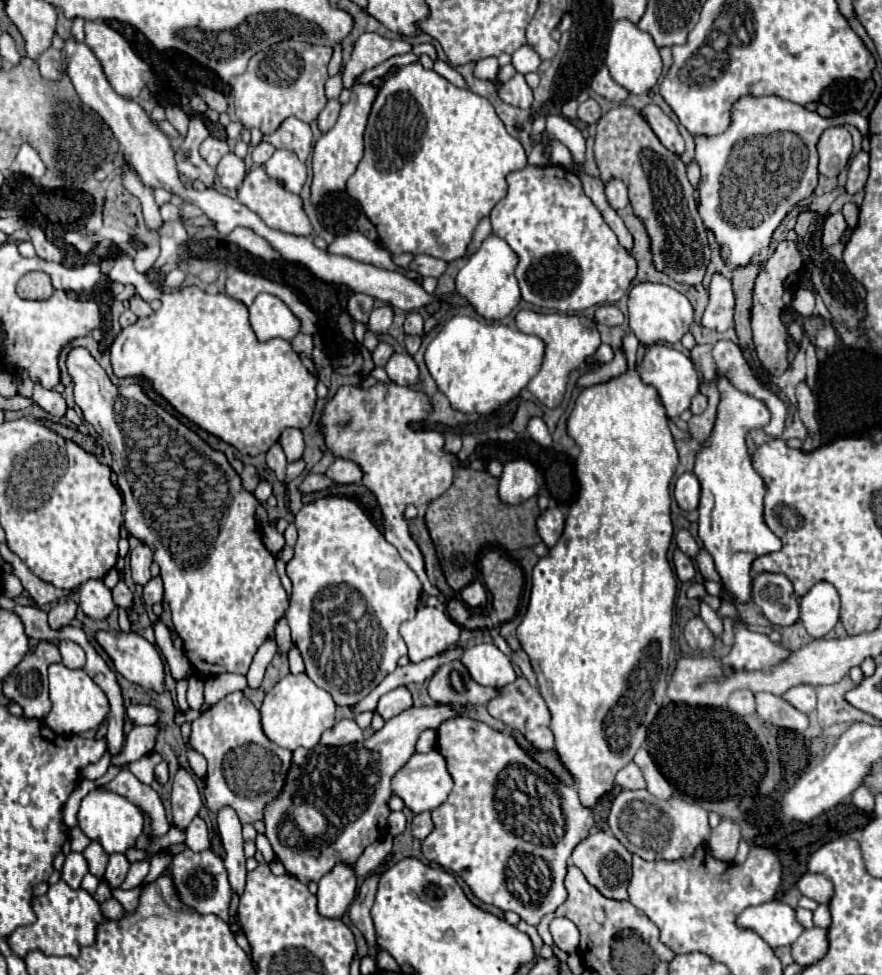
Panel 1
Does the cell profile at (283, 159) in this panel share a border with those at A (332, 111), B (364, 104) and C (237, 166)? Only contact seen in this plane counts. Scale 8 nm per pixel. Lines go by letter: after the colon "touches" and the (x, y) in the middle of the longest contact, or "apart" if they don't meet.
A: apart
B: touches (309, 175)
C: apart

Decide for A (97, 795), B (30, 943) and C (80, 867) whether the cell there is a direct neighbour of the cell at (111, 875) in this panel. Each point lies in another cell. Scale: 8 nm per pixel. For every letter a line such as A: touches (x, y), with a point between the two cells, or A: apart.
A: touches (118, 852)
B: apart
C: apart

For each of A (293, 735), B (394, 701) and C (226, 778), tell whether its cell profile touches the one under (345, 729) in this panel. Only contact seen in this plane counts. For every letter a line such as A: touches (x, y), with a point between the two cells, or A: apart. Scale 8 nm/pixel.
A: touches (326, 730)
B: apart
C: apart

